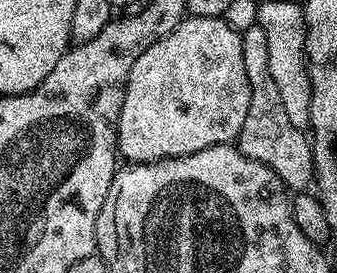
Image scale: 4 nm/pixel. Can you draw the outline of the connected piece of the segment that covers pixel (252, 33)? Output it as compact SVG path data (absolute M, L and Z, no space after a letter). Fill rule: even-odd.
M256 23L253 27L242 30L241 59L245 59L245 75L249 75L249 115L245 115L245 123L237 138L237 147L246 157L264 165L281 179L281 183L291 191L307 191L312 188L315 179L315 156L311 150L308 134L302 129L293 127L281 104L277 86L273 84L273 75L269 71L269 42L265 39L265 31Z

